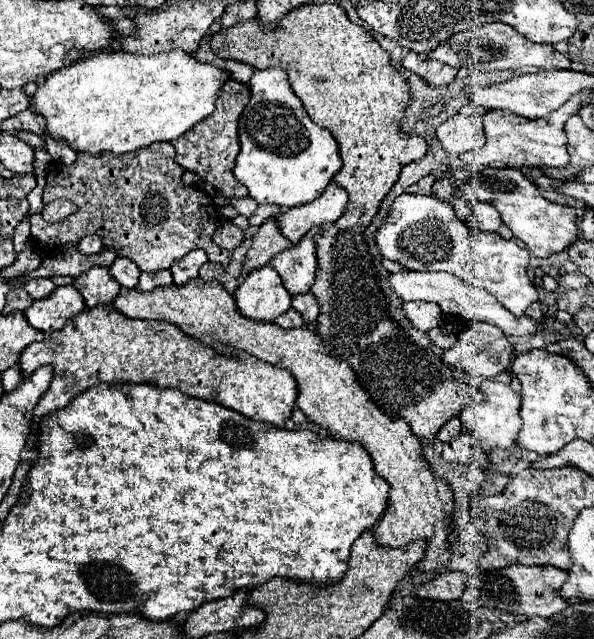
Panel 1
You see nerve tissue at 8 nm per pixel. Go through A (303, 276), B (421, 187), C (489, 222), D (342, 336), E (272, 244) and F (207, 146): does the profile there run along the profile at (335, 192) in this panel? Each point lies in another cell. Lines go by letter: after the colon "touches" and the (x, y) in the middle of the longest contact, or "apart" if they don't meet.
A: touches (300, 239)
B: apart
C: apart
D: touches (343, 210)
E: touches (281, 232)
F: apart

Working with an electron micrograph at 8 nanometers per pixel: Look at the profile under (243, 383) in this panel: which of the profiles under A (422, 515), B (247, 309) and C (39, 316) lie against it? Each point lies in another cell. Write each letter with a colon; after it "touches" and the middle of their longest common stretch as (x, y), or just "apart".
A: touches (213, 347)
B: apart
C: touches (67, 321)

